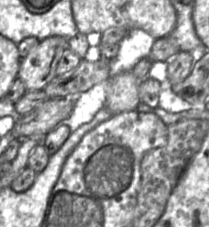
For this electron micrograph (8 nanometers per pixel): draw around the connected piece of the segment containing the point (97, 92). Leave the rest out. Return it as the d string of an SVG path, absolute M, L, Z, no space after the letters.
M106 82L93 86L90 90L76 97L74 109L70 117L61 124L67 124L72 132L81 125L90 122L96 113L105 107Z

